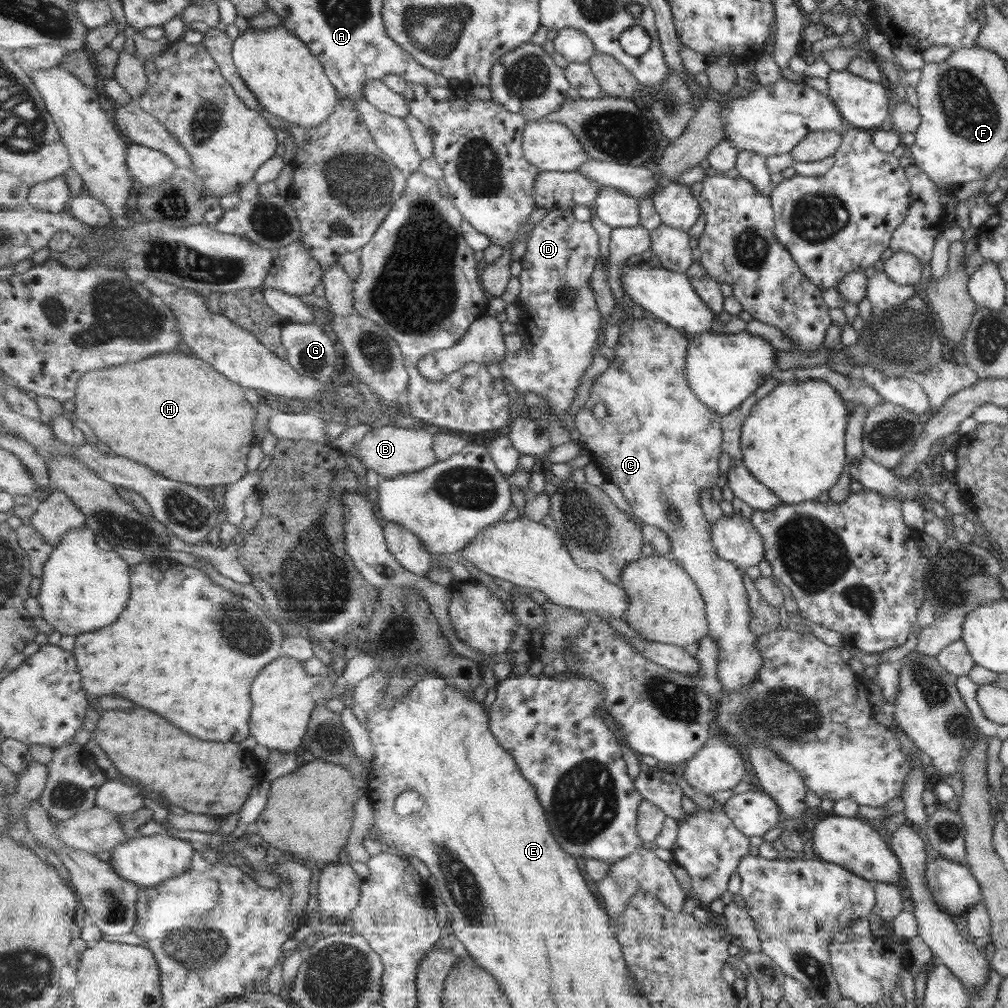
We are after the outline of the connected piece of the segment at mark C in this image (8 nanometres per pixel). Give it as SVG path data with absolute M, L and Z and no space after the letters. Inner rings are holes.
M636 308L625 310L631 314L641 313L642 317L633 319L629 316L630 319L621 326L620 338L614 347L615 358L610 362L610 367L597 378L595 385L593 385L590 391L588 400L584 402L583 408L580 409L574 417L576 428L581 433L578 442L585 449L597 468L599 468L605 480L618 484L621 487L625 498L630 502L634 513L640 518L641 522L662 528L663 532L666 532L667 536L670 536L673 558L684 564L684 569L689 573L689 576L693 578L693 581L695 581L695 585L698 586L699 593L702 594L703 601L705 601L706 623L709 625L707 636L713 637L713 642L715 642L715 646L717 646L717 659L715 659L715 662L717 662L718 672L716 672L716 674L718 679L722 682L723 692L730 693L731 691L742 691L756 679L756 674L761 670L761 655L759 655L757 645L755 645L755 642L757 642L757 634L751 632L751 611L749 611L749 605L747 605L747 593L745 593L745 587L743 587L743 581L741 581L741 573L738 571L736 565L731 561L723 560L722 557L715 552L714 545L711 544L710 541L710 524L706 521L706 518L703 518L703 511L698 503L699 493L703 489L709 490L709 488L714 486L715 482L717 482L717 458L719 458L722 449L720 416L718 413L707 408L706 405L695 396L694 390L691 389L691 385L689 385L686 366L691 336L684 329L677 329L674 325L667 324L667 321L661 320L658 316L655 316L652 312L647 310ZM595 404L603 404L606 407L607 414L604 417L597 418L597 416L593 414L593 406L595 406Z

